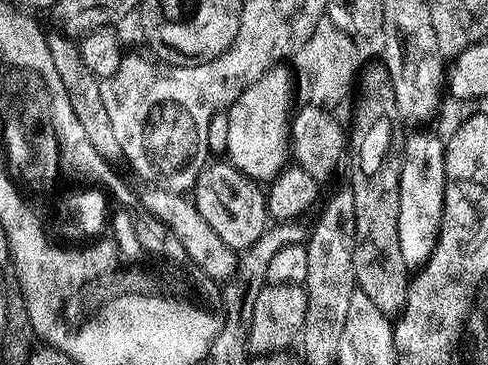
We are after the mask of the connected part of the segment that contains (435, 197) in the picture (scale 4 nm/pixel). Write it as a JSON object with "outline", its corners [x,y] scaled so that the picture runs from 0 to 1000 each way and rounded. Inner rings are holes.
{"outline":[[[848,367],[824,400],[816,460],[816,658],[834,734],[861,734],[898,655],[914,512],[914,405],[889,367]]]}

